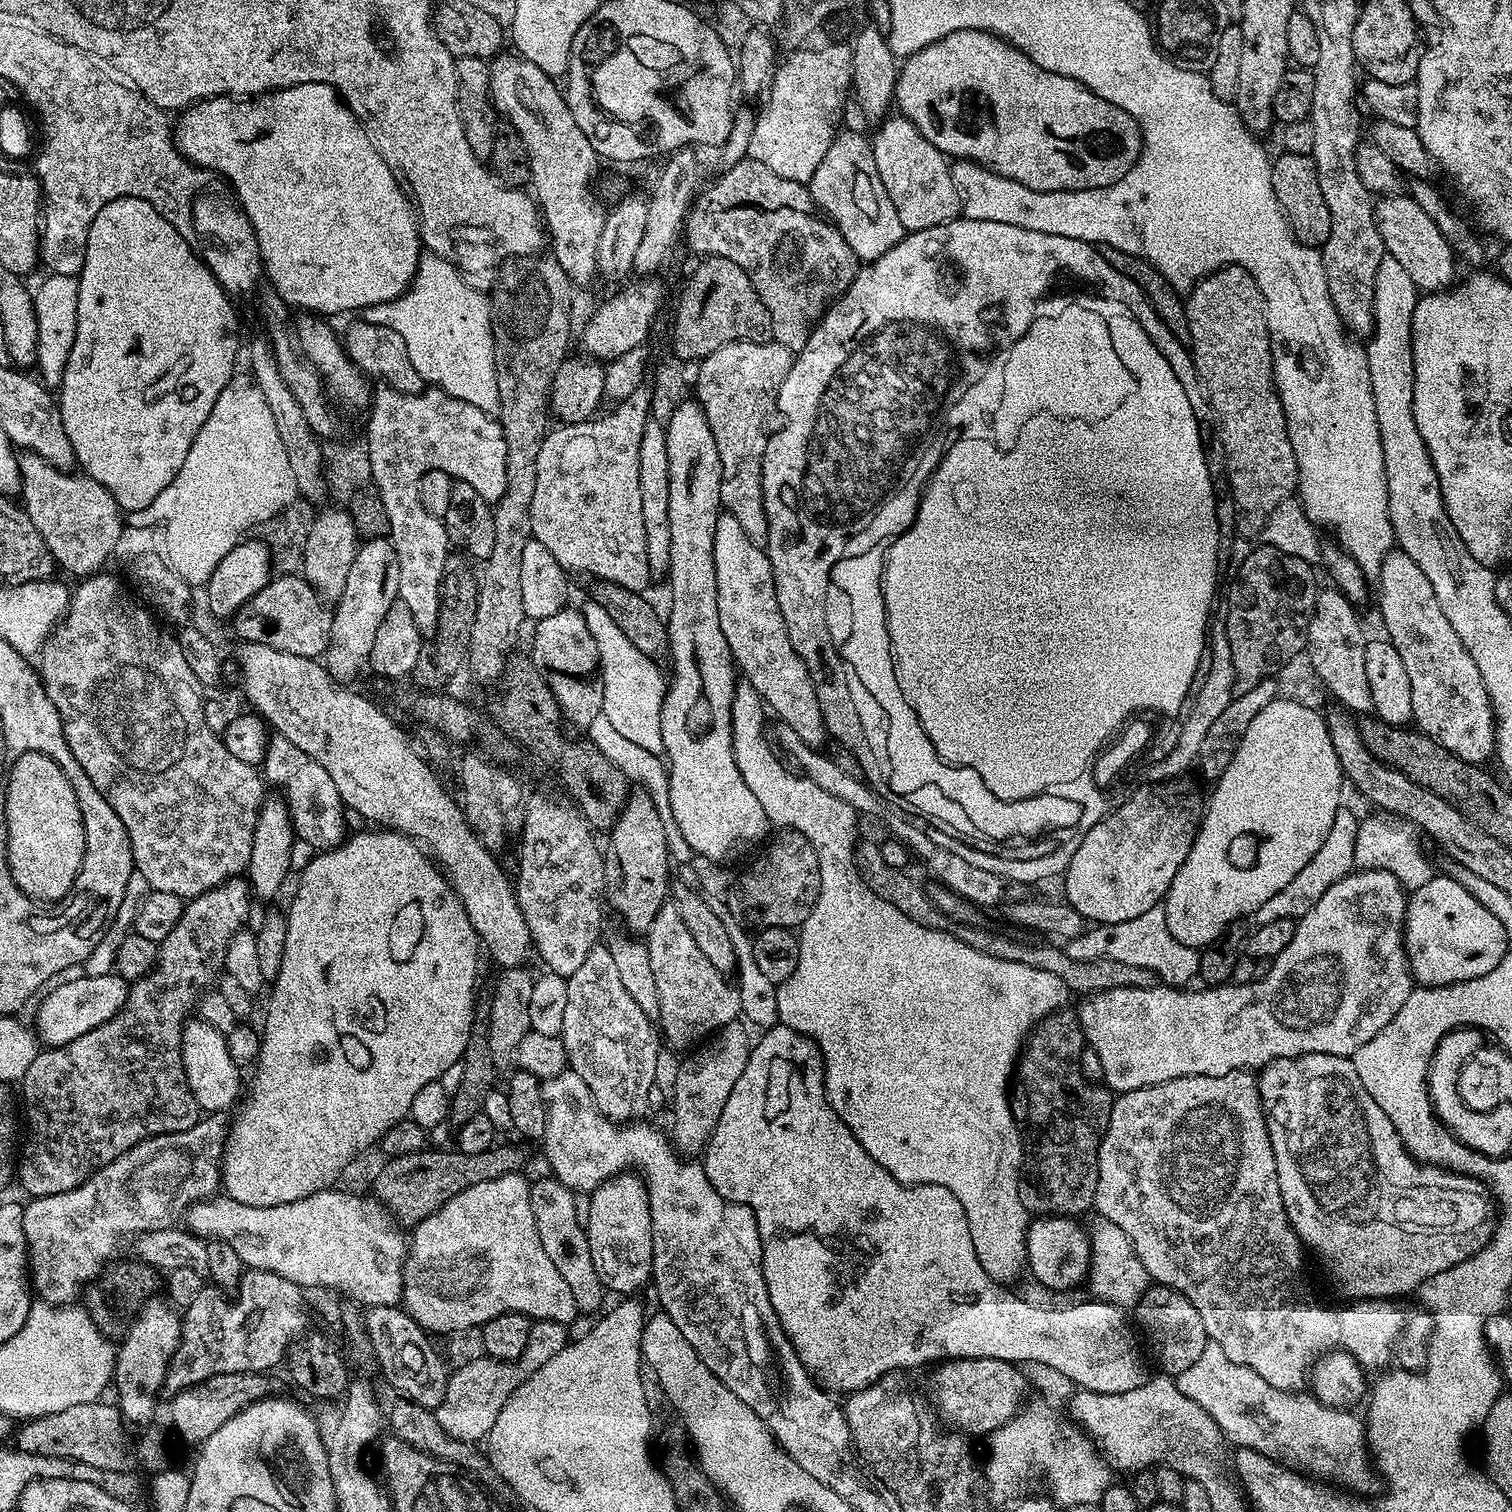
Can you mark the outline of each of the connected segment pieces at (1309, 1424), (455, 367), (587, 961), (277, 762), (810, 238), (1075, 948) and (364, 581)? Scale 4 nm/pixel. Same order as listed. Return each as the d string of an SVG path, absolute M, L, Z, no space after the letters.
M1211 1342L1206 1346L1206 1350L1202 1350L1198 1362L1194 1362L1190 1370L1182 1370L1182 1374L1175 1377L1175 1382L1182 1390L1182 1394L1186 1394L1186 1398L1198 1402L1198 1406L1202 1406L1202 1410L1206 1410L1206 1414L1210 1414L1210 1418L1218 1422L1225 1441L1233 1445L1236 1443L1237 1449L1249 1448L1258 1454L1266 1454L1266 1458L1294 1472L1315 1478L1320 1482L1331 1482L1337 1489L1348 1494L1355 1494L1360 1498L1372 1498L1381 1491L1382 1477L1374 1467L1374 1461L1368 1450L1366 1424L1361 1417L1359 1420L1355 1416L1357 1414L1355 1411L1346 1408L1331 1408L1311 1394L1300 1396L1304 1394L1278 1390L1270 1386L1266 1378L1254 1374L1254 1370L1246 1366L1238 1366L1238 1362L1230 1362L1222 1346Z
M425 251L408 291L390 302L363 309L362 319L393 328L406 342L406 354L425 385L440 388L489 414L500 411L494 366L492 305L481 289L471 288L449 260Z
M597 946L590 950L590 954L586 954L586 958L582 962L582 966L578 966L578 970L574 970L574 974L567 977L568 989L566 990L566 1015L562 1017L562 1030L559 1038L566 1046L566 1054L568 1055L568 1068L578 1074L578 1078L582 1078L582 1082L586 1082L586 1090L590 1090L590 1098L594 1102L594 1106L599 1110L602 1116L613 1122L636 1122L641 1119L640 1115L648 1112L646 1097L649 1089L654 1084L654 1066L658 1066L658 1054L662 1050L662 1040L658 1035L657 1025L649 1016L642 1014L642 1006L638 1006L638 1002L634 1002L634 998L630 998L626 986L622 986L622 977L618 975L618 965L614 963L614 958L610 954L607 946Z
M276 734L269 739L268 747L264 749L262 776L271 787L273 784L284 791L282 799L288 806L292 831L296 833L297 840L310 842L310 846L317 850L337 848L344 843L346 809L330 774L326 774L326 770L322 770L322 766L318 766L314 758L298 750L298 746L290 742L290 738Z
M745 158L736 164L725 167L725 172L709 186L708 189L701 191L692 202L688 209L688 219L682 225L682 236L694 251L700 252L701 257L721 256L730 258L742 270L746 270L746 278L758 290L758 298L766 302L766 310L770 310L770 322L772 323L772 340L775 343L786 346L793 350L798 350L806 346L810 334L816 329L820 319L824 316L828 308L836 299L854 282L857 272L860 271L862 264L857 260L854 250L846 246L846 238L837 230L836 225L819 215L804 215L804 218L796 218L796 232L772 232L772 238L734 238L726 236L726 230L706 230L706 216L714 210L722 208L736 208L740 202L758 202L768 208L809 208L812 203L812 195L808 193L805 185L798 182L790 182L790 178L778 178L774 170L766 170L757 160Z
M1162 904L1151 907L1128 922L1095 925L1077 939L1063 945L1064 953L1075 961L1112 960L1125 962L1130 966L1150 969L1157 977L1171 987L1183 987L1200 973L1200 952L1186 946L1174 938L1166 922L1165 908Z
M391 539L363 541L356 549L354 563L346 577L346 587L332 608L330 646L322 657L322 663L333 680L348 682L351 676L359 674L360 667L363 669L367 665L378 626L382 626L382 618L386 618L390 606L397 604L399 595L398 554Z

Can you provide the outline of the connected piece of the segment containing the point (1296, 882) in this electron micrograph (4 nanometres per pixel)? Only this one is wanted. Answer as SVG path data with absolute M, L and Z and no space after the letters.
M1348 806L1339 808L1334 814L1334 823L1326 834L1326 842L1322 842L1322 846L1318 846L1318 854L1314 854L1314 858L1310 858L1310 862L1306 862L1306 866L1302 866L1302 870L1298 870L1298 874L1294 874L1292 881L1287 886L1282 886L1282 890L1278 890L1278 894L1274 894L1274 898L1270 898L1270 902L1266 902L1256 911L1255 919L1260 922L1278 918L1295 921L1297 918L1305 916L1314 906L1314 902L1318 902L1318 898L1322 898L1322 894L1326 894L1326 890L1330 890L1330 886L1334 886L1334 882L1346 878L1348 873L1356 868L1354 842L1358 838L1360 822L1361 817L1355 816Z

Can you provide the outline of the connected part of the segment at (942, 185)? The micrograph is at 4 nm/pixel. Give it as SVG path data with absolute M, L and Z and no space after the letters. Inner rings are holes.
M889 115L880 126L881 128L870 136L874 166L878 170L878 178L882 178L882 186L886 186L886 194L890 194L890 202L894 202L894 210L898 210L898 218L904 229L917 232L957 219L962 212L960 191L954 186L950 164L944 153L939 152L930 142L926 142L924 135L904 116Z

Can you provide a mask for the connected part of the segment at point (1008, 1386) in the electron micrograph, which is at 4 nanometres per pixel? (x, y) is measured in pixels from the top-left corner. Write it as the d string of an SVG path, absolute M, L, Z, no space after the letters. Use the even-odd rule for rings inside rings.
M945 1360L936 1370L937 1372L928 1380L927 1395L935 1411L942 1417L943 1423L969 1438L991 1436L994 1430L1006 1426L1006 1422L1013 1420L1025 1403L1024 1395L1028 1392L1028 1380L1020 1373L1023 1371L1017 1365L1005 1360Z

